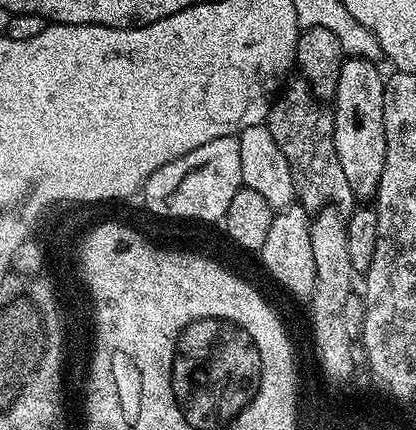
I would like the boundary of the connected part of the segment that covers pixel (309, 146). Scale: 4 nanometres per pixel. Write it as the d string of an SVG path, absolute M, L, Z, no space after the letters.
M305 79L293 80L274 97L265 131L291 167L294 195L307 213L314 214L328 206L350 213L356 207L357 197L349 186L349 178L345 178L345 170L341 170L341 158L337 158L334 111L314 95Z

